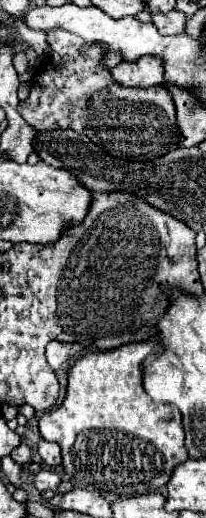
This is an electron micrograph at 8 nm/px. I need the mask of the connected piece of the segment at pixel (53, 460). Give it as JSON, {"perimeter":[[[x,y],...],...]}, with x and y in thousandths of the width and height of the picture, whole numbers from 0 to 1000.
{"perimeter":[[[199,851],[180,875],[199,878],[209,894],[238,898],[248,905],[296,898],[296,875],[286,875],[286,859],[277,855],[238,855],[238,851]]]}

